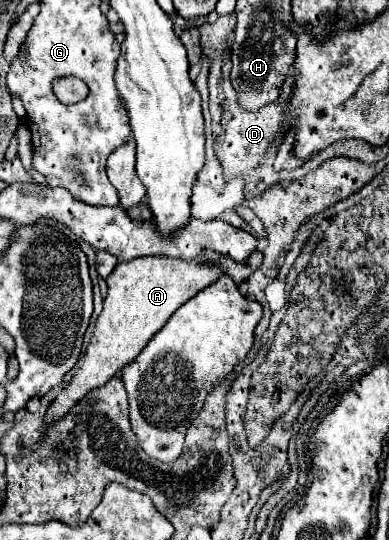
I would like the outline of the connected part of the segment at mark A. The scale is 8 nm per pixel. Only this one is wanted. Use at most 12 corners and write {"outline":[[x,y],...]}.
{"outline":[[205,251],[121,261],[81,365],[51,403],[61,419],[105,385],[219,273],[261,263]]}

